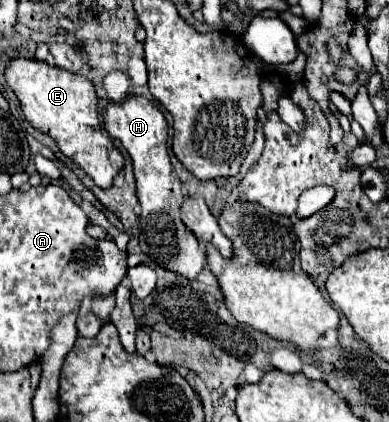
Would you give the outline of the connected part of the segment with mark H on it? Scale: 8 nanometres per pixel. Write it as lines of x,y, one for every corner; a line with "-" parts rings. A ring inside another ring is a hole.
126,96
122,102
110,102
104,108
104,130
122,142
132,158
136,196
142,206
140,214
140,248
158,266
178,272
190,280
206,264
206,254
200,248
198,238
180,220
180,206
184,202
182,184
170,164
168,156
168,122
164,114
144,96

